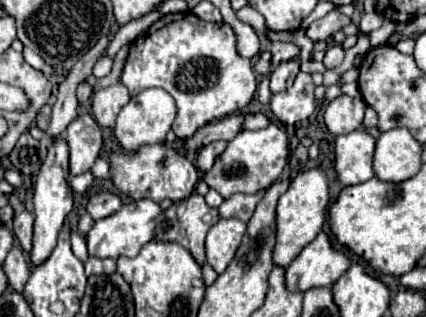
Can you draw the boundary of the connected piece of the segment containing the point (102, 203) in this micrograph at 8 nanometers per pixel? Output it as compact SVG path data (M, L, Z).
M103 190L99 194L95 194L89 204L87 204L87 212L93 216L93 220L101 220L101 218L107 218L111 214L115 214L119 208L121 208L121 198L115 194L115 192L109 192L109 190Z

